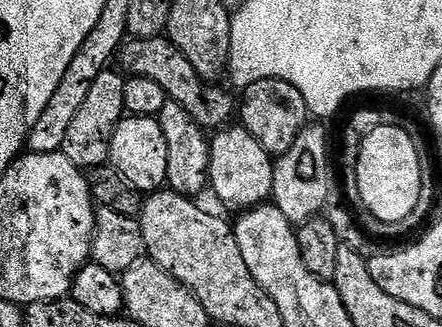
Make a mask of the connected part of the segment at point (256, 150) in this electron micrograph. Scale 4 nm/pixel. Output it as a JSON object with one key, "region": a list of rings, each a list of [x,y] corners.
{"region":[[[220,128],[210,138],[211,158],[207,168],[209,189],[227,205],[237,205],[239,209],[254,207],[271,197],[276,162],[271,154],[265,151],[265,147],[261,147],[261,143],[257,143],[257,139],[249,135],[247,129],[231,128]]]}

